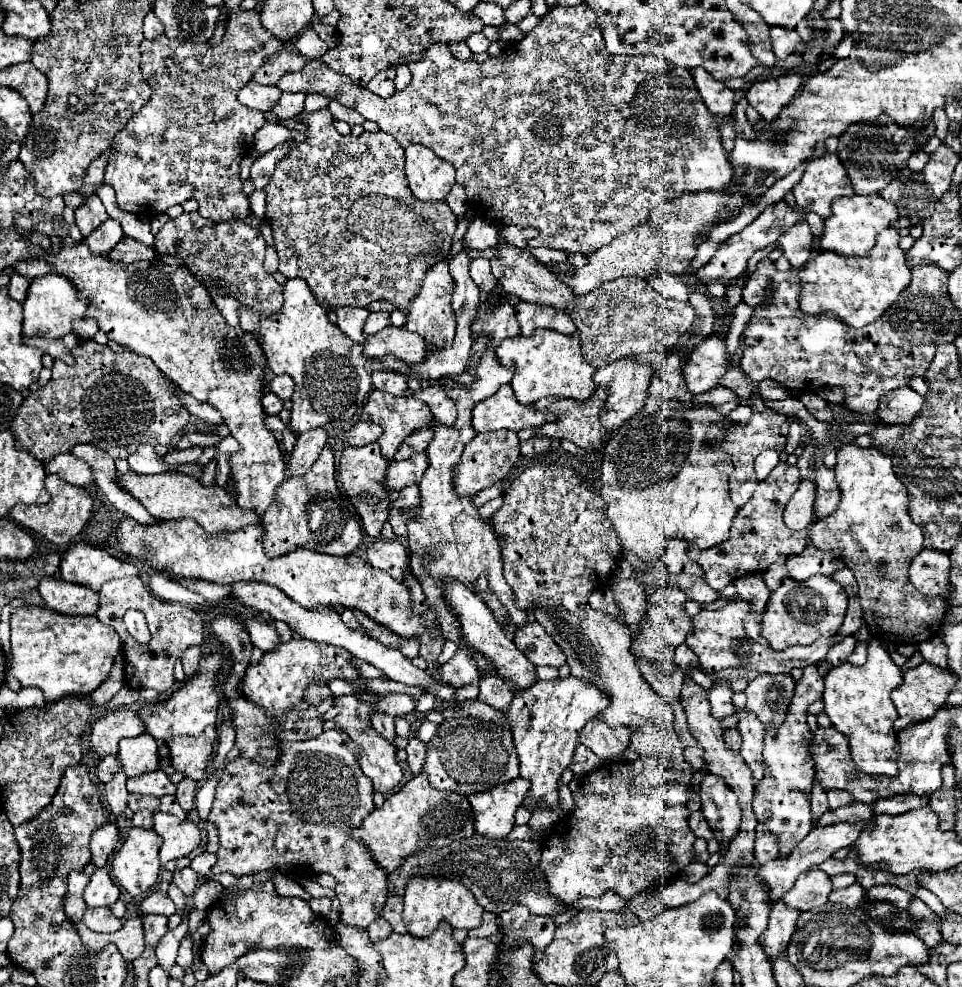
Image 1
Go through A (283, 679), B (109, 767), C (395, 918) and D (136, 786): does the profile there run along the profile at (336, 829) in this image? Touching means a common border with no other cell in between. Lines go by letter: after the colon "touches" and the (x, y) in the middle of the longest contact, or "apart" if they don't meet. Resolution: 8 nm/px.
A: touches (301, 740)
B: apart
C: touches (383, 905)
D: apart

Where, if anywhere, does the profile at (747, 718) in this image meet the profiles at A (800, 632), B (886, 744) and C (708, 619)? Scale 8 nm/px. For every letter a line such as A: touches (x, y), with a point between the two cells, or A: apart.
A: apart
B: apart
C: apart

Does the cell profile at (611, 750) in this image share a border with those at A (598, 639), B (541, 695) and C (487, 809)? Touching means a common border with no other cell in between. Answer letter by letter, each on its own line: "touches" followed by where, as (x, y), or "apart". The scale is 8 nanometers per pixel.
A: touches (618, 726)
B: touches (583, 727)
C: apart

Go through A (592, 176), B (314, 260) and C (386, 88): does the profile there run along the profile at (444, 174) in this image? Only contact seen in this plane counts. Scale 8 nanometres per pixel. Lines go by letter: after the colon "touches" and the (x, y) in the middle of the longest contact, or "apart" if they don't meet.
A: touches (437, 156)
B: touches (409, 187)
C: apart

